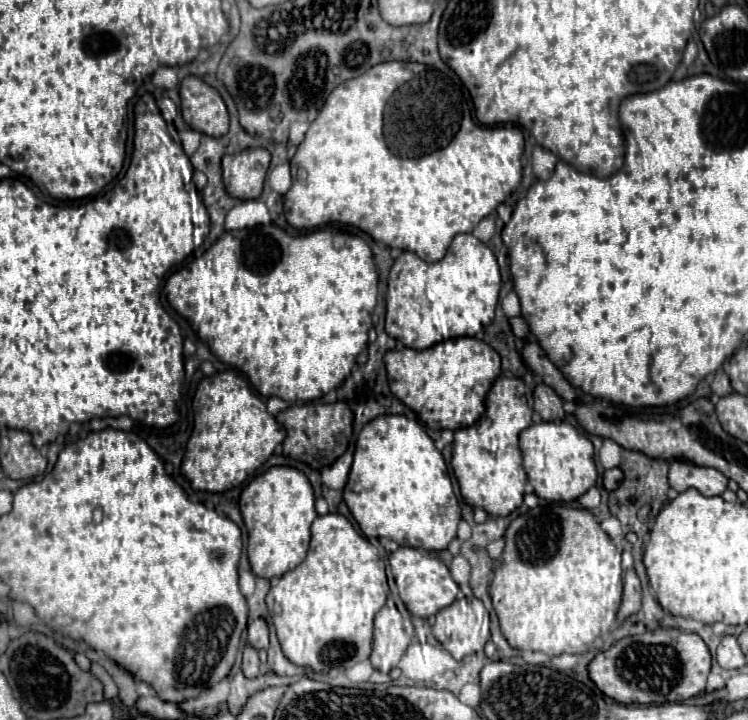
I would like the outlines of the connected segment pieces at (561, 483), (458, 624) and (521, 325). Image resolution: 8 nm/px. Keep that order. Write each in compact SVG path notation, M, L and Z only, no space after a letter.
M542 421L520 433L524 469L534 493L548 501L574 501L596 485L594 447L588 437L564 421Z
M476 597L456 599L452 605L440 609L440 613L436 613L436 621L432 625L432 635L444 645L444 649L450 651L450 655L456 661L462 661L466 655L482 651L486 641L490 639L490 623L484 604Z
M516 317L516 319L510 319L510 325L512 325L512 331L514 331L514 335L522 341L522 343L526 343L528 341L528 325L526 325L526 321L522 319L522 317Z

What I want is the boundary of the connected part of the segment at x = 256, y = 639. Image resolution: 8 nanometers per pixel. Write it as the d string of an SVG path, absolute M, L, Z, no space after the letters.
M258 617L248 625L248 643L254 649L268 649L268 625L264 617Z

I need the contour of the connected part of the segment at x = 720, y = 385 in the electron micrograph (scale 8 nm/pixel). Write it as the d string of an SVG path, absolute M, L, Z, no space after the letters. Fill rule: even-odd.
M718 371L716 377L714 377L714 383L712 383L712 393L718 395L718 397L724 397L724 395L730 395L732 393L732 387L730 387L730 379L724 371Z

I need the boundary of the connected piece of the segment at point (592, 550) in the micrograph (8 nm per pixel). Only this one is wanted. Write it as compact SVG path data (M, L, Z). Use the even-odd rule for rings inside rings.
M548 503L528 510L522 504L510 515L502 517L510 519L508 525L514 519L502 533L506 547L502 557L496 561L494 579L490 585L492 605L502 633L514 649L542 651L550 657L560 653L586 653L604 633L604 627L610 629L610 623L616 619L622 601L620 551L588 509Z

